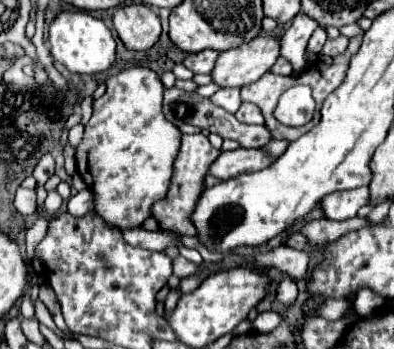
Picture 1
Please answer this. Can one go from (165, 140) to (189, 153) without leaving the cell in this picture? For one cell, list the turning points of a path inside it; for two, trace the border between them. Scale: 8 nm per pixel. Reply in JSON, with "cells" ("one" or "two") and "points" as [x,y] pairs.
{"cells":"two","points":[[151,216],[150,209],[152,205],[160,199],[164,199],[170,188],[173,164],[178,156],[181,136],[183,135]]}

